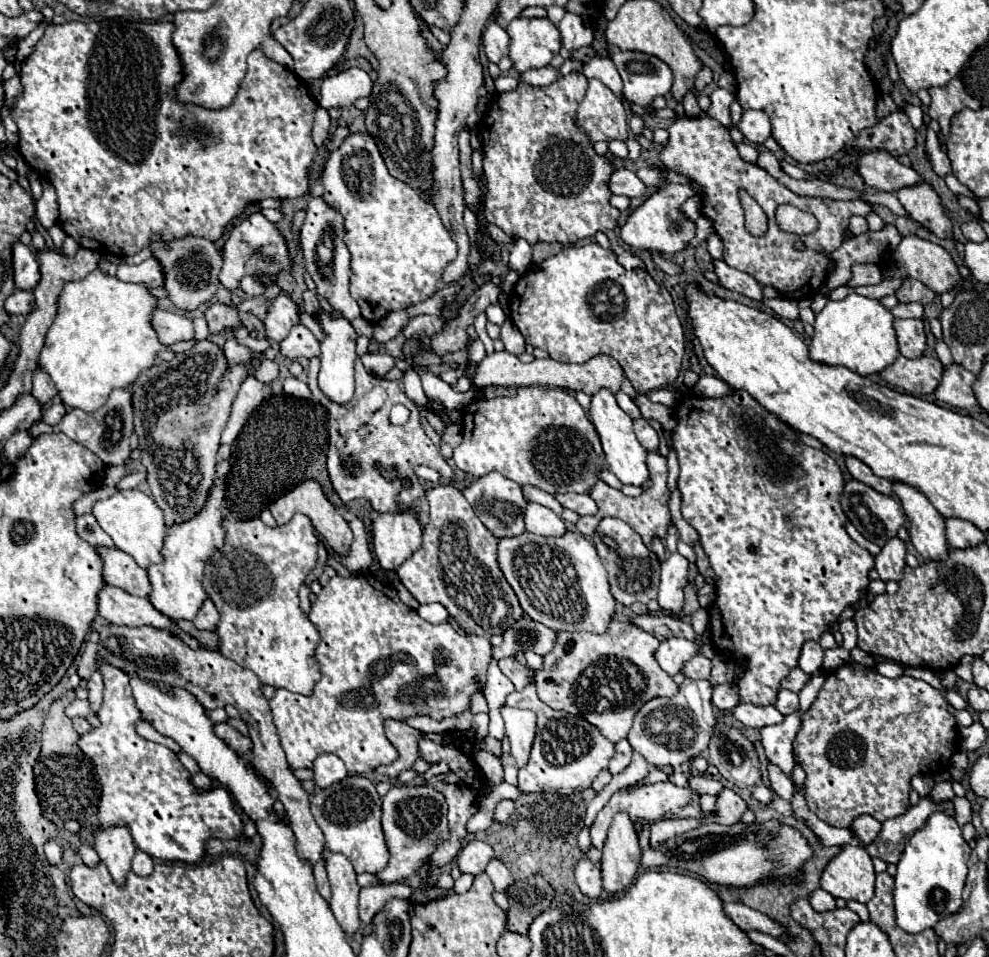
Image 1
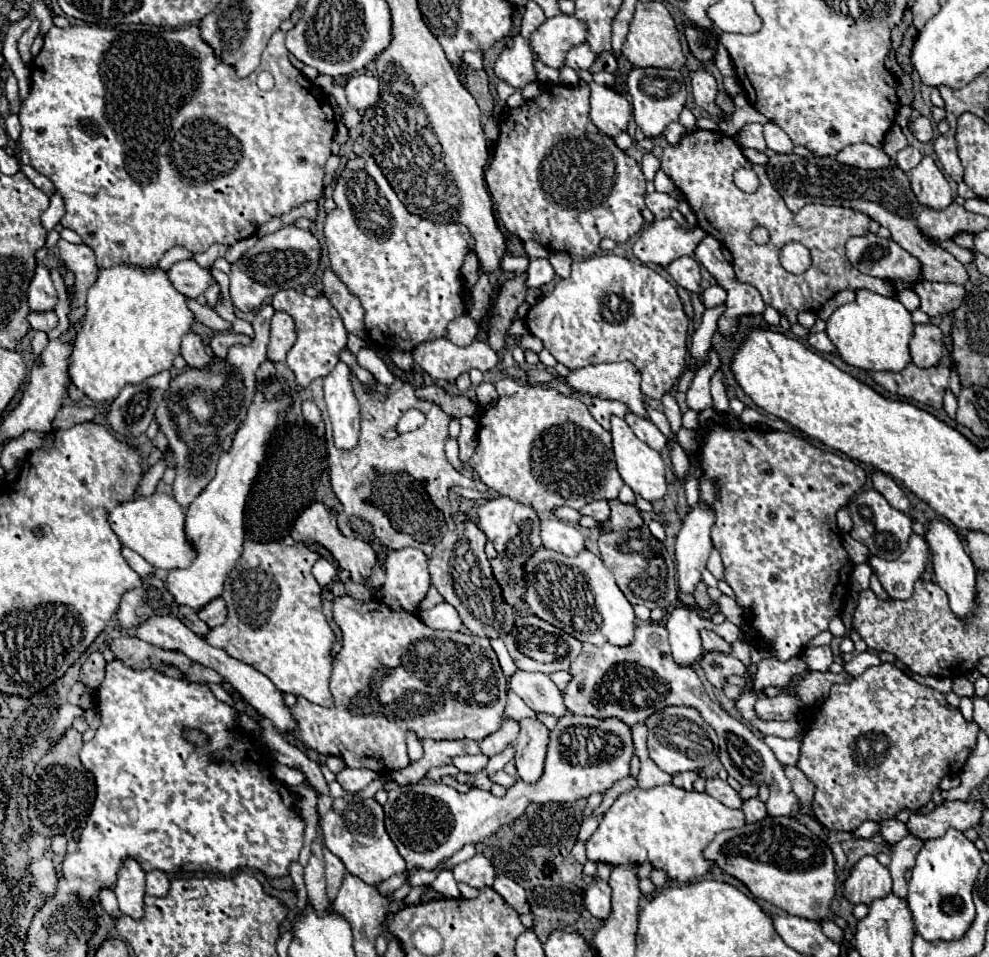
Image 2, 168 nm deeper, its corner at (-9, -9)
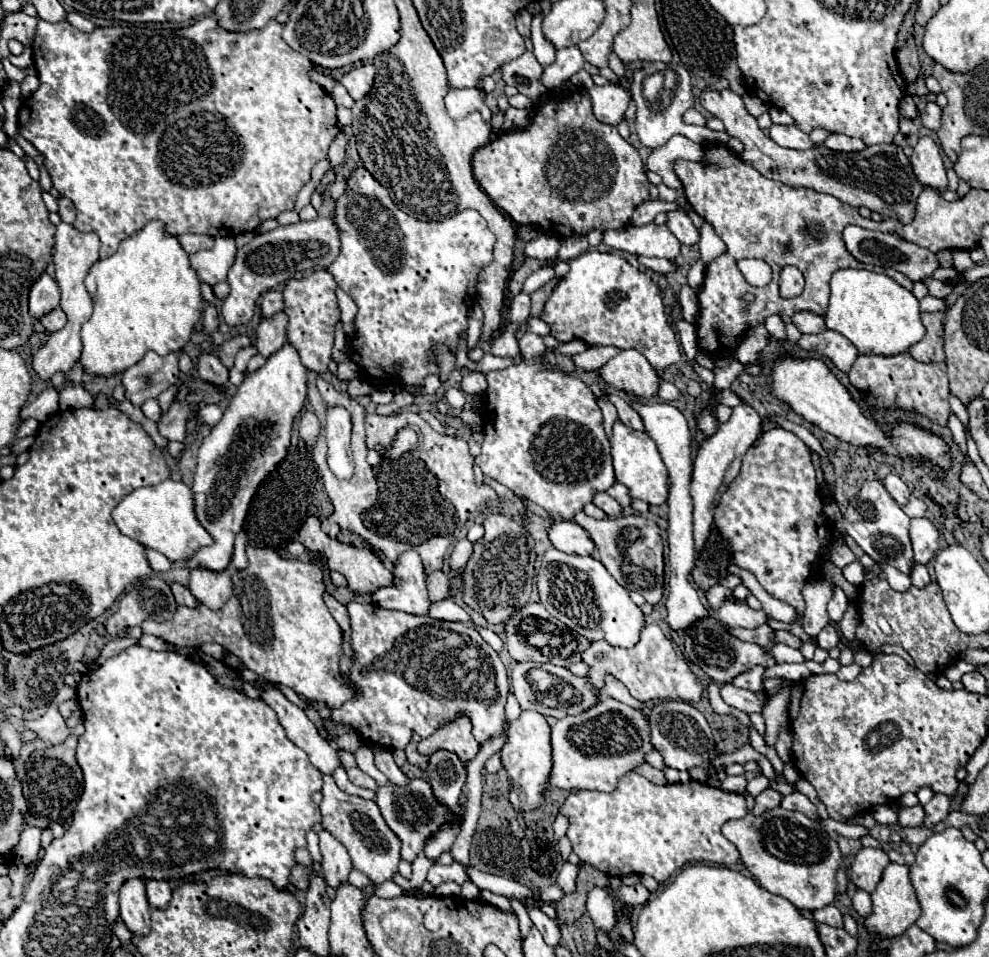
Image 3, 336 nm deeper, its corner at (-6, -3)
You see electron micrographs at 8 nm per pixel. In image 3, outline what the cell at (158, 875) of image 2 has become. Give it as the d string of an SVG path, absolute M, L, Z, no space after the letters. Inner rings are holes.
M147 880L145 882L147 886L147 898L149 898L149 904L153 908L159 908L159 910L165 910L165 906L169 904L171 900L171 886L169 882L165 880Z

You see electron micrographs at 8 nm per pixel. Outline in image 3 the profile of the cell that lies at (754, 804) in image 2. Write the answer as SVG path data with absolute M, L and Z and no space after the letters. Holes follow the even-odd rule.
M767 788L763 790L759 796L755 796L755 806L753 806L753 814L763 814L765 810L771 810L771 808L777 808L781 804L781 794L773 788Z

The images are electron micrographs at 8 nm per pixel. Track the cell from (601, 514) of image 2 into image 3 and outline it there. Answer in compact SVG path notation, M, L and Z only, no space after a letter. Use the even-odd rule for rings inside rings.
M597 494L595 498L593 498L593 504L595 506L599 506L607 516L621 516L621 512L623 512L623 508L621 508L621 504L615 500L615 498L611 498L609 494Z

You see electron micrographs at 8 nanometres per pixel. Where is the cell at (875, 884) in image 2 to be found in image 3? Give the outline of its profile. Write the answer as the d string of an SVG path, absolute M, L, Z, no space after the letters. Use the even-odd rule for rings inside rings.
M861 848L851 864L851 882L865 892L873 892L887 864L889 864L889 856L883 850Z

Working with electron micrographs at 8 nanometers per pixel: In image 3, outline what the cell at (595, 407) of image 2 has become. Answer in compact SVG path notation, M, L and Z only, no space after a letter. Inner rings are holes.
M597 400L599 402L599 408L601 408L601 412L603 412L603 418L605 418L605 434L611 438L611 428L613 428L613 424L615 424L615 420L617 420L617 410L615 410L615 406L611 404L611 402L607 402L607 400Z

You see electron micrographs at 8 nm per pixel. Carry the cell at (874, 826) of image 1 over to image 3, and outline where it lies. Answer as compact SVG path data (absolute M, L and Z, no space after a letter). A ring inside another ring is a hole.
M921 804L913 808L899 808L899 824L901 826L921 826L925 822L925 810Z

